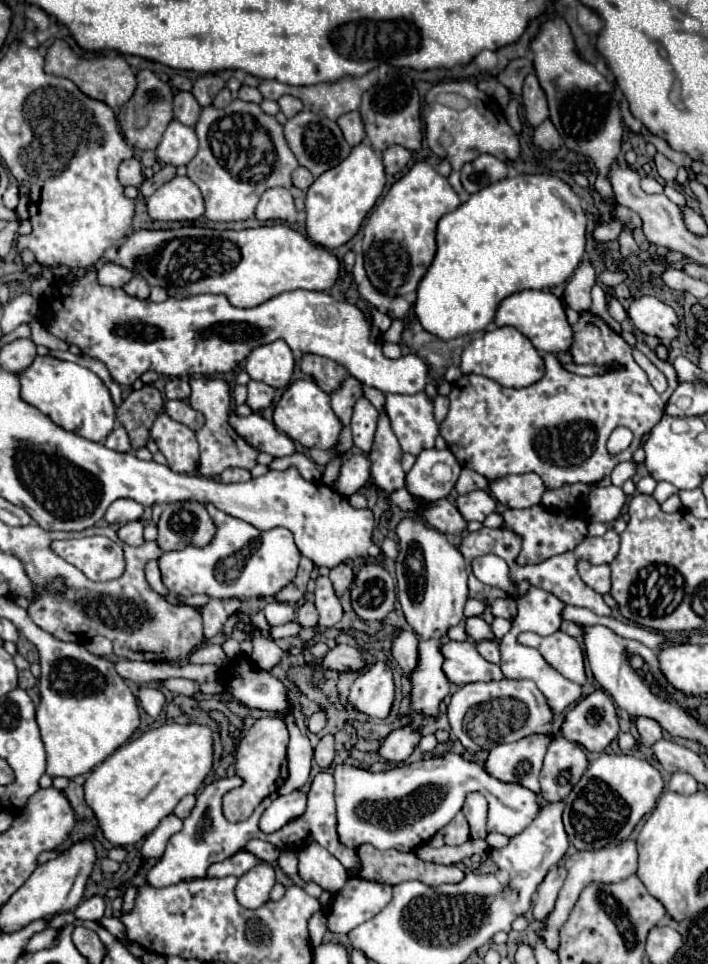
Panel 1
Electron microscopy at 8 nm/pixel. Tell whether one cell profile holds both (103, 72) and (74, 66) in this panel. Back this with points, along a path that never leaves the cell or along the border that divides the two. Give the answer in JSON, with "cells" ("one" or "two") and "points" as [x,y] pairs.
{"cells":"one","points":[[89,74]]}

